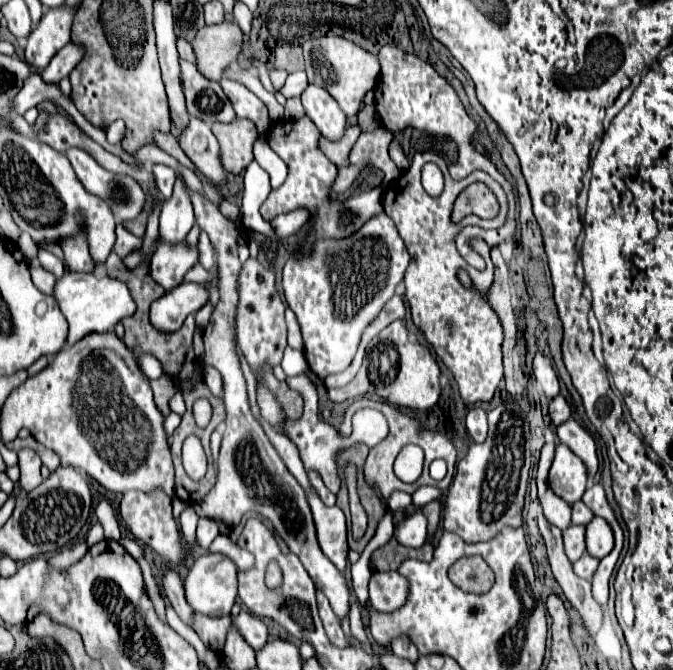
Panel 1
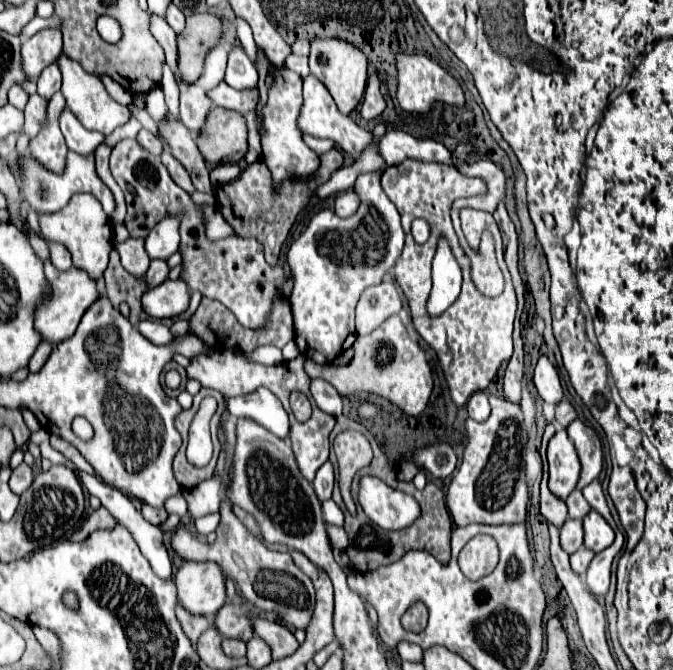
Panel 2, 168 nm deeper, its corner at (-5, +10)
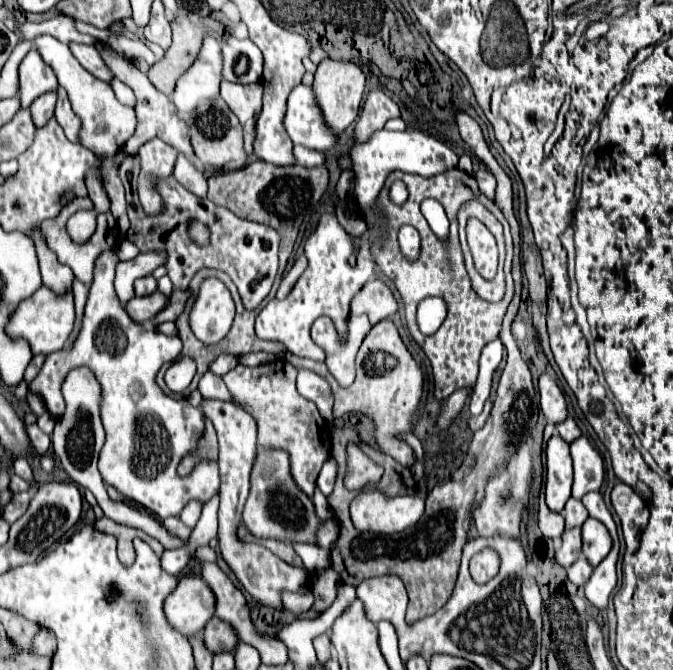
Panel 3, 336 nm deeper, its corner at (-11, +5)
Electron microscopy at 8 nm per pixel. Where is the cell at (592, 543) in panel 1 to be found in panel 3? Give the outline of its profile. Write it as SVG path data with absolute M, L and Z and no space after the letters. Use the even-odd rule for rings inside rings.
M587 519L583 523L583 553L593 567L597 567L607 557L611 545L613 545L611 535L601 521Z

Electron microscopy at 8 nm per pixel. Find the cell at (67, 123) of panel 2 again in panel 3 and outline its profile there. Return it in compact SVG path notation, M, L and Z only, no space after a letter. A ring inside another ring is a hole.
M59 87L59 101L57 101L57 107L55 107L55 119L59 121L59 125L63 127L67 139L71 143L79 143L79 129L81 129L81 121L79 117L73 113L71 105L69 105L69 99L67 99L67 93L63 93L63 89Z

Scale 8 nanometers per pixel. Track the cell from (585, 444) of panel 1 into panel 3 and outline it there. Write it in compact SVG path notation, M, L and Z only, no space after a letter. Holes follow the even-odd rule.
M579 437L571 443L571 457L575 469L575 483L573 483L573 497L581 499L589 491L599 491L603 485L603 457L599 451L589 443L587 437Z

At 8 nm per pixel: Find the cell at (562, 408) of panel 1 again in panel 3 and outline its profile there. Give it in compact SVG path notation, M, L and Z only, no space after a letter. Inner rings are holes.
M567 417L565 421L561 421L561 423L557 423L555 425L557 427L557 431L559 431L559 435L567 441L567 443L571 443L571 441L575 441L579 435L581 435L581 431L579 431L579 427L577 427L577 423L573 421L573 417Z

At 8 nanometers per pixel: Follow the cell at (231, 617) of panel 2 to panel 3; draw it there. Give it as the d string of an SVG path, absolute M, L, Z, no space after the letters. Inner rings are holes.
M213 617L205 627L205 643L213 653L233 651L239 643L239 637L229 623L221 621L219 617Z

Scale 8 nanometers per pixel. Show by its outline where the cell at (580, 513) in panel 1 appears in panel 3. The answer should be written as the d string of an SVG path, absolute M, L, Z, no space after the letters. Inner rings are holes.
M571 497L563 509L563 517L565 517L565 527L571 529L571 527L581 527L587 521L589 513L579 499Z

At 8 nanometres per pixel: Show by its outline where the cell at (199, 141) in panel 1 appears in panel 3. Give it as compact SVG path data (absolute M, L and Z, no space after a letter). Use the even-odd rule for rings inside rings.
M205 37L199 59L177 81L173 103L179 111L195 111L201 101L215 101L219 97L219 85L223 79L223 55L221 45L213 37Z

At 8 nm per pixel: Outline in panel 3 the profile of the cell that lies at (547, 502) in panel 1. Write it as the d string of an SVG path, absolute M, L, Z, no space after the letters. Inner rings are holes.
M545 497L539 499L539 529L545 537L561 537L565 529L565 521L561 513L555 513L547 507Z

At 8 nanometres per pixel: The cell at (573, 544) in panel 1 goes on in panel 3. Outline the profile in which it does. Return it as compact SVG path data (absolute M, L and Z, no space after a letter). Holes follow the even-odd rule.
M567 529L563 533L563 545L557 551L557 563L569 567L581 555L581 529Z

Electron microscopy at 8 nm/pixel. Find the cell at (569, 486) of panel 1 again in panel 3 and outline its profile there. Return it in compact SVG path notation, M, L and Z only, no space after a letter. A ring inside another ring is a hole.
M557 433L547 443L547 485L545 497L551 511L563 511L563 505L571 497L573 485L573 461L569 453L569 443L563 441Z

